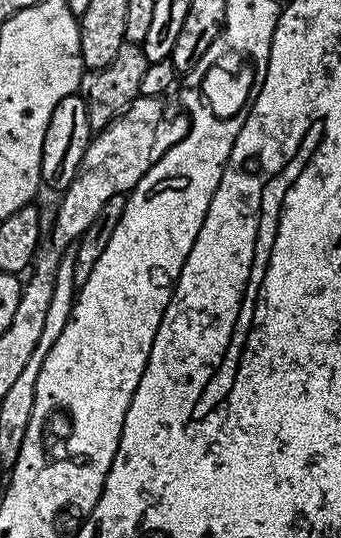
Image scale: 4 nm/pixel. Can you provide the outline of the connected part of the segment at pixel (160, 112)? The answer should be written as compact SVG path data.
M138 96L122 113L108 123L108 127L97 130L91 136L90 145L80 159L76 179L61 194L62 202L58 205L58 214L54 217L54 245L58 249L69 250L84 231L88 223L100 215L100 207L112 199L112 195L129 195L152 171L152 167L180 139L184 139L190 130L189 116L166 117L163 102L157 97Z

